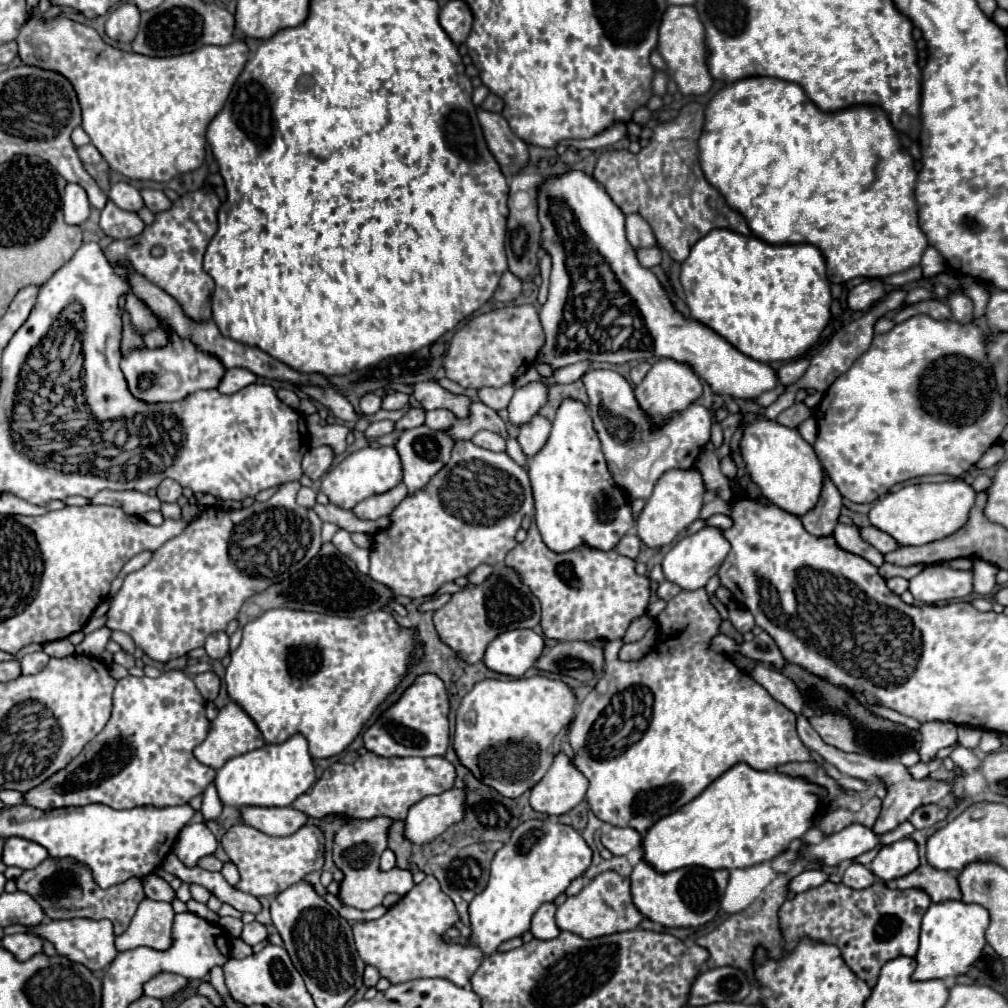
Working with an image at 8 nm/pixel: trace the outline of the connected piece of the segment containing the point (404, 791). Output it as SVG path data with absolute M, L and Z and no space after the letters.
M374 752L362 754L354 764L334 762L324 770L320 780L294 800L296 810L312 818L346 816L346 818L376 818L390 816L404 820L408 808L426 796L450 790L456 780L456 768L442 756L432 758L384 758Z

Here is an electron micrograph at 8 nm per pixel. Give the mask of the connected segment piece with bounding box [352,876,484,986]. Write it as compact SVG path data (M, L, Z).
M426 876L392 908L388 908L382 918L356 922L352 930L364 964L374 966L390 984L402 984L416 978L446 978L456 986L468 986L470 976L476 972L484 956L476 946L446 942L446 930L450 930L458 920L460 916L452 898L442 892L434 876Z

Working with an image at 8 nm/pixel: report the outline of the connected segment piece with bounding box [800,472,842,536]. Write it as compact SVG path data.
M824 472L820 500L818 500L816 508L812 508L812 512L806 512L800 520L810 534L828 536L834 532L834 526L838 524L840 508L842 508L842 496L840 496L838 488L832 484L828 472Z

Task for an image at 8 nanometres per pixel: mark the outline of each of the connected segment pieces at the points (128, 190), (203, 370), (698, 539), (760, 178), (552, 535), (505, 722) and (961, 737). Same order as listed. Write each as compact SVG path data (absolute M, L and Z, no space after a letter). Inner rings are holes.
M114 182L114 184L110 186L108 196L110 196L110 200L112 200L118 208L128 210L128 212L138 212L138 210L144 206L140 192L138 192L132 184L128 184L128 182Z
M166 328L170 344L164 348L134 348L130 350L120 368L128 380L130 392L144 402L174 402L182 400L188 394L204 388L216 388L226 372L220 358L208 352L202 352L192 340L178 336L172 328Z
M704 526L702 530L682 538L668 550L668 554L662 560L664 576L666 576L666 580L678 584L682 590L698 590L698 588L706 586L706 582L718 572L718 568L724 562L724 558L728 556L728 552L730 552L730 544L728 544L728 540L724 540L722 530L714 528L714 526Z
M750 76L742 78L734 84L724 86L720 92L714 94L714 98L708 102L704 110L704 128L700 136L700 166L708 178L708 182L724 196L728 206L736 212L740 212L750 230L768 244L812 244L818 246L826 258L828 264L828 280L834 284L848 282L852 278L880 278L880 276L892 276L898 272L904 272L912 266L920 264L920 258L928 246L928 240L924 232L918 226L918 204L914 200L914 186L916 186L916 170L912 156L902 150L900 140L896 136L896 130L892 128L888 114L880 106L852 106L846 110L836 112L822 112L808 100L804 90L786 80L768 78L768 76Z
M574 398L562 400L556 418L552 422L552 432L540 452L536 452L530 460L528 474L532 480L534 500L536 500L536 524L544 544L554 552L568 552L580 544L588 544L598 550L614 550L616 542L634 526L630 504L624 492L614 484L606 460L600 448L600 440L592 426L592 418L588 416L588 408Z
M532 676L518 680L482 680L464 696L456 712L456 734L454 750L460 762L484 784L496 788L502 796L516 798L530 790L548 772L554 756L546 756L554 736L560 728L568 726L576 706L574 692L560 680L550 680L546 676Z
M958 726L958 744L964 748L976 748L980 742L982 730L970 726Z

